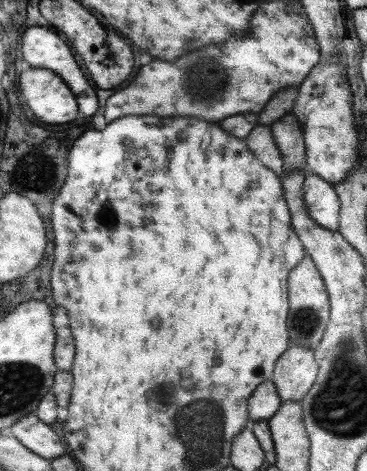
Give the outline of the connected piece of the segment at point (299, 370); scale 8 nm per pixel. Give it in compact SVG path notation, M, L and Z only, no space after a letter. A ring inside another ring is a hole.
M292 345L282 356L279 357L275 365L275 373L272 382L275 383L276 389L279 389L279 396L284 401L294 400L302 401L307 393L318 381L319 363L315 360L315 350L305 348L304 346Z

